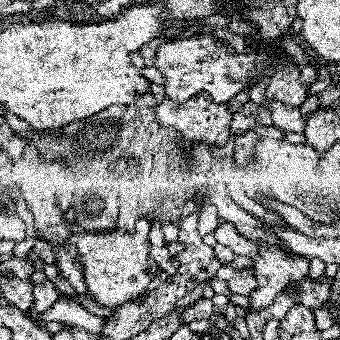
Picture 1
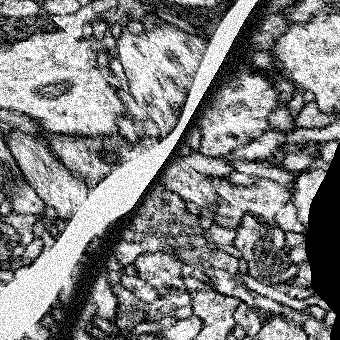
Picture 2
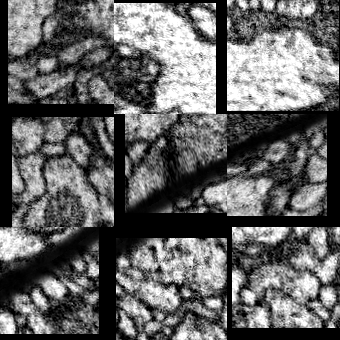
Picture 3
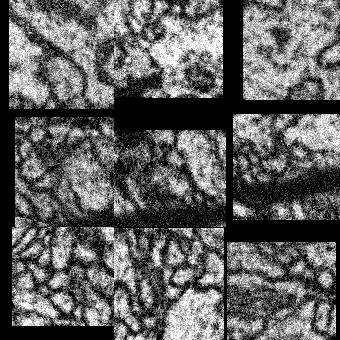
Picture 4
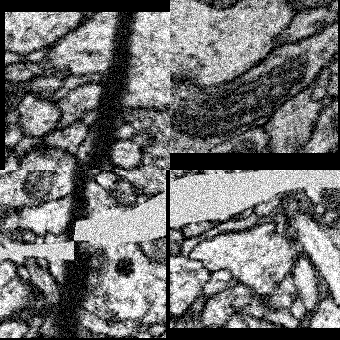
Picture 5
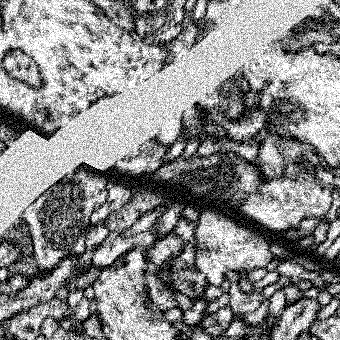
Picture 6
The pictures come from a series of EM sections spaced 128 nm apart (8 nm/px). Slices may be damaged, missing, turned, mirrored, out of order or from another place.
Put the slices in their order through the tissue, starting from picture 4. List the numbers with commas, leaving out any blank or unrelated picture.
4, 6, 2, 1, 3, 5

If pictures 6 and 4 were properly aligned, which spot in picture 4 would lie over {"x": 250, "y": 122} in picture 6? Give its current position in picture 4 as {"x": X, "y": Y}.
{"x": 98, "y": 84}

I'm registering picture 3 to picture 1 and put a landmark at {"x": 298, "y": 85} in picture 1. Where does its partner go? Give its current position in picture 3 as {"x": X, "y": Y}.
{"x": 38, "y": 86}

